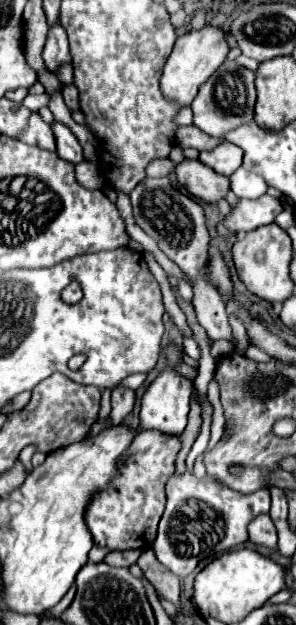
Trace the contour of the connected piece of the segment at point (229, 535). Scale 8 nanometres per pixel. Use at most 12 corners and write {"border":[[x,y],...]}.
{"border":[[184,470],[166,482],[152,550],[186,578],[244,544],[270,512],[268,488],[242,494]]}

